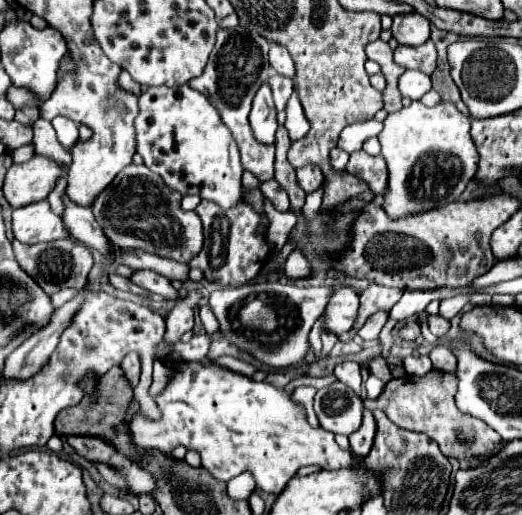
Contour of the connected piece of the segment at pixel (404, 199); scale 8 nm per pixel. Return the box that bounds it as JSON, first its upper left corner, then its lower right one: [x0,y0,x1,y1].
[379,101,479,219]

